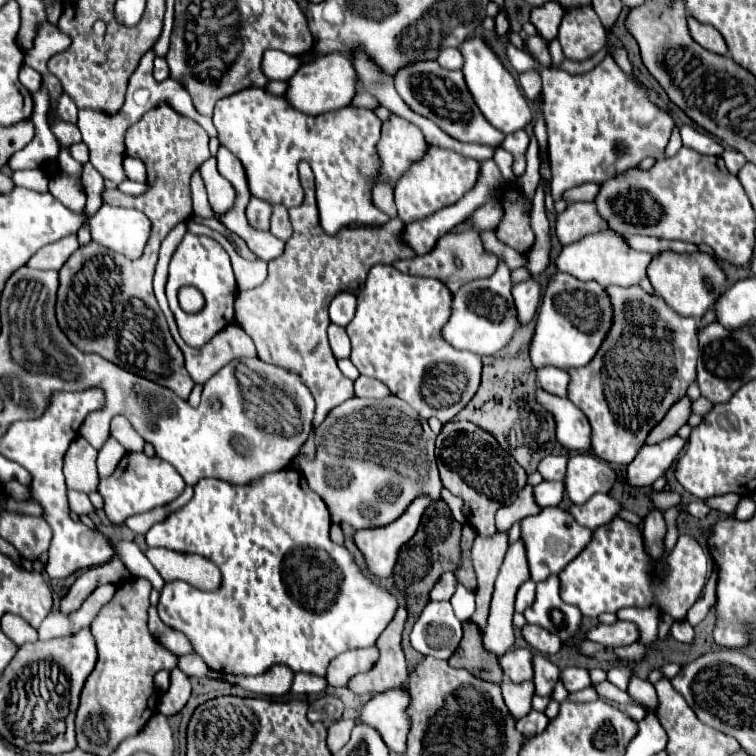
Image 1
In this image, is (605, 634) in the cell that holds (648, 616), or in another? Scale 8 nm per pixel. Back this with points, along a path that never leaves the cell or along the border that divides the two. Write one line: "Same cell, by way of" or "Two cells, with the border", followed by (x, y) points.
Two cells, with the border (619, 621), (635, 622), (635, 625), (637, 625), (641, 632), (641, 638), (639, 639), (639, 642)

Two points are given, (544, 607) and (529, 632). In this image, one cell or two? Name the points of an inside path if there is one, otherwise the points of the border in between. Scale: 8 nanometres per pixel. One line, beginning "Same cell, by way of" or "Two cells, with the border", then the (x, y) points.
Two cells, with the border (528, 624), (539, 625), (539, 627), (543, 627), (543, 629), (546, 629), (547, 631), (550, 631), (551, 633), (558, 635), (564, 642), (568, 644)

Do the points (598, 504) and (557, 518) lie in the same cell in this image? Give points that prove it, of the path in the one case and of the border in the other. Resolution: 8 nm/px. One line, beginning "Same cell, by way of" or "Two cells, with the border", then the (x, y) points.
Two cells, with the border (568, 511), (568, 514), (571, 514), (577, 523), (593, 530)

